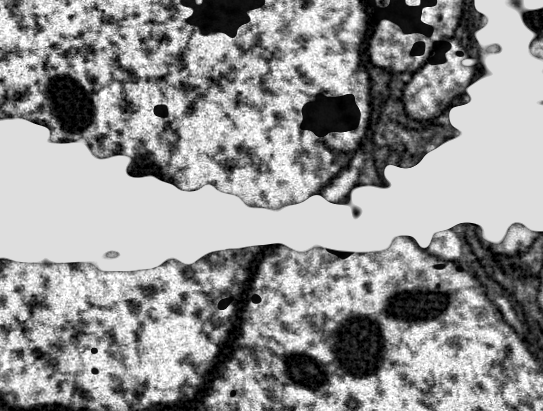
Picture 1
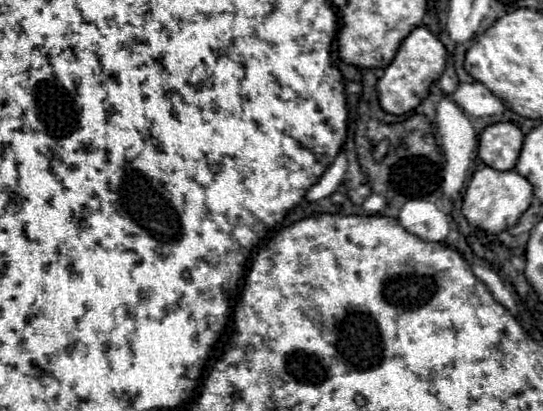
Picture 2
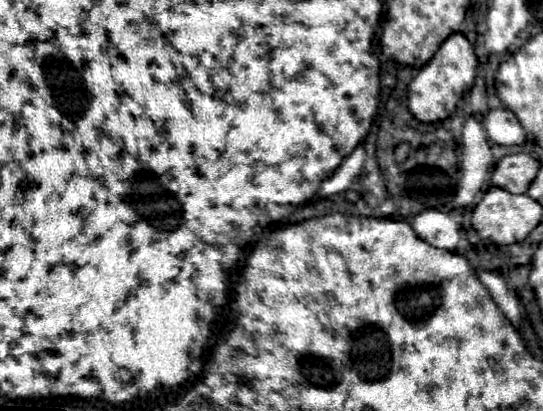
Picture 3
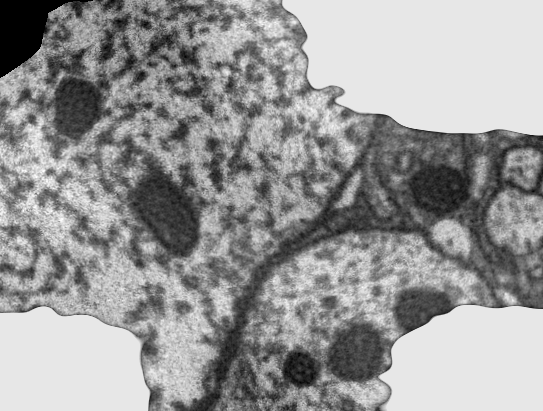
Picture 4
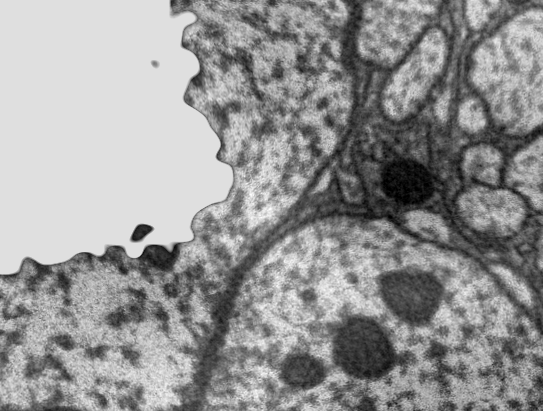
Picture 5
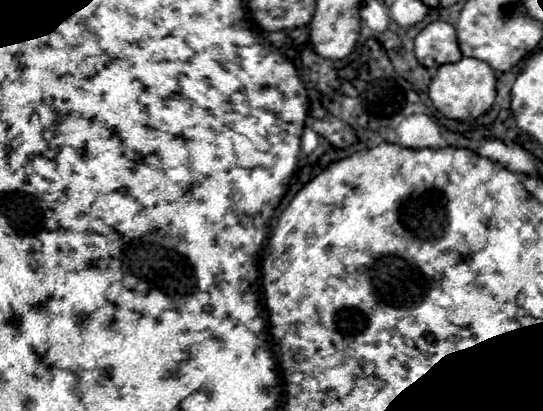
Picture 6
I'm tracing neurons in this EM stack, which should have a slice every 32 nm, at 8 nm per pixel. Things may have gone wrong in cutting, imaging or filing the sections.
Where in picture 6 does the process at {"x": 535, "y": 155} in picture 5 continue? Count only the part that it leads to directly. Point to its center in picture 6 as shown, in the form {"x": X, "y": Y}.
{"x": 494, "y": 26}

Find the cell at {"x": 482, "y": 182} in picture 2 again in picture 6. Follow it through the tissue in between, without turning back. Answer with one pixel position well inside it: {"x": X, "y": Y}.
{"x": 464, "y": 89}

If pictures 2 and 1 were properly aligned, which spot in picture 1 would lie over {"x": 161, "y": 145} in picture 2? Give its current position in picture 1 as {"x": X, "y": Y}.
{"x": 176, "y": 140}

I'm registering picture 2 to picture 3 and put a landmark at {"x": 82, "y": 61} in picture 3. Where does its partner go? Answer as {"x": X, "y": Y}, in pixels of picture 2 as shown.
{"x": 74, "y": 86}

